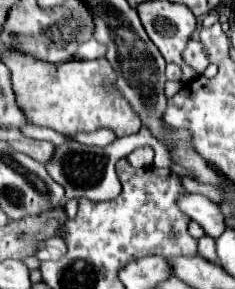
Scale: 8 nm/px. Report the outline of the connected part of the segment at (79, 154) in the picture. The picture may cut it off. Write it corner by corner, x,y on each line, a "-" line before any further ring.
142,127
136,135
126,135
116,139
112,145
100,149
100,147
88,147
82,143
70,143
70,145
60,145
56,149
54,159
46,165
50,177
60,183
66,191
66,199
92,199
92,201
108,201
108,199
116,199
116,195
120,193
120,181
116,177
114,165
118,159
126,157
128,153
132,153
138,147
152,147
155,153
155,164
157,168
170,168
170,155
168,149
152,135
152,131
148,131
148,127

